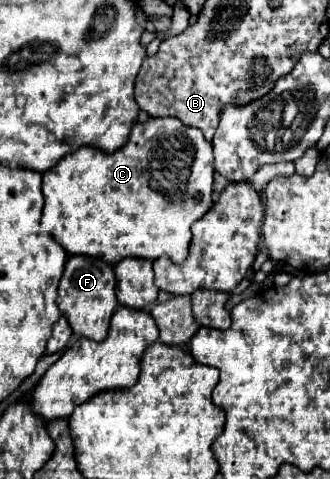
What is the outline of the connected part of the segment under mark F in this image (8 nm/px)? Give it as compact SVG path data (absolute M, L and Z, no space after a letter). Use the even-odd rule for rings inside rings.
M71 255L65 263L65 273L59 283L59 299L57 305L71 329L79 337L89 337L93 341L103 341L109 329L111 315L115 307L119 307L115 297L115 273L113 267L97 257Z

